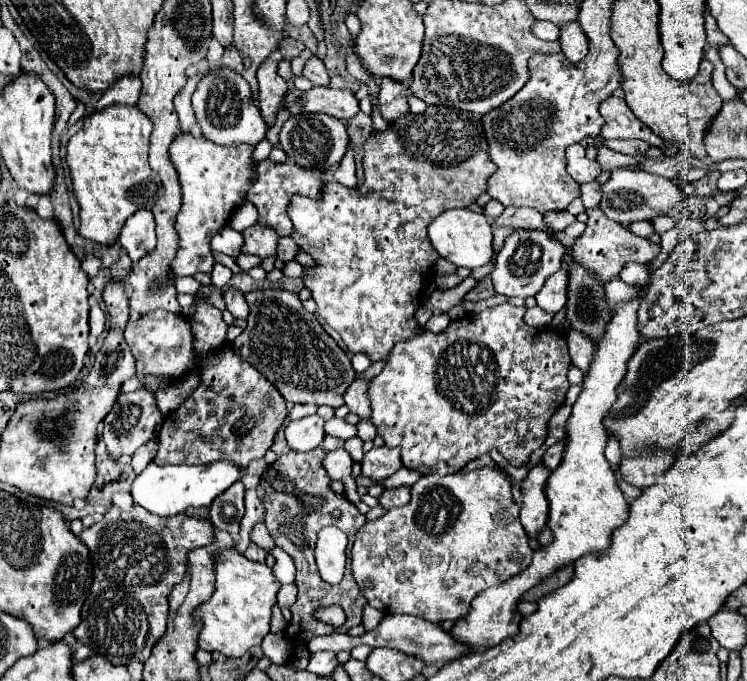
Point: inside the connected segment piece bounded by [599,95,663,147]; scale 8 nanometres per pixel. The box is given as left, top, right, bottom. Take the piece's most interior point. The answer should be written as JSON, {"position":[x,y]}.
{"position":[620,122]}

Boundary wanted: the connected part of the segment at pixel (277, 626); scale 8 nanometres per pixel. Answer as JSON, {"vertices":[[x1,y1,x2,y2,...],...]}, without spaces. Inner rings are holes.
{"vertices":[[275,604,272,608,272,621,270,624,270,632,277,633,279,631,284,631,287,624,284,621,280,607]]}

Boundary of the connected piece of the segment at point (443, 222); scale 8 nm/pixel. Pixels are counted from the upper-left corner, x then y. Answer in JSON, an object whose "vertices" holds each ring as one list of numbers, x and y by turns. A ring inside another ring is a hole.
{"vertices":[[469,209,443,211,429,225,429,239,431,239,433,247,437,249,437,253,443,259,455,263,457,267,477,269,477,267,489,263,489,259,493,255,493,247,491,247,493,233,491,233,491,225,487,223,487,217,481,215,481,213,473,213]]}

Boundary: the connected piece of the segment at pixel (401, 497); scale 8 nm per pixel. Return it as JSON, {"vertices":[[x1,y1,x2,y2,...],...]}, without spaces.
{"vertices":[[407,485,395,487,395,489,385,489,385,493,379,497,379,503,385,509,393,509,393,507,407,505,409,503,409,493,411,493,411,487,407,487]]}

